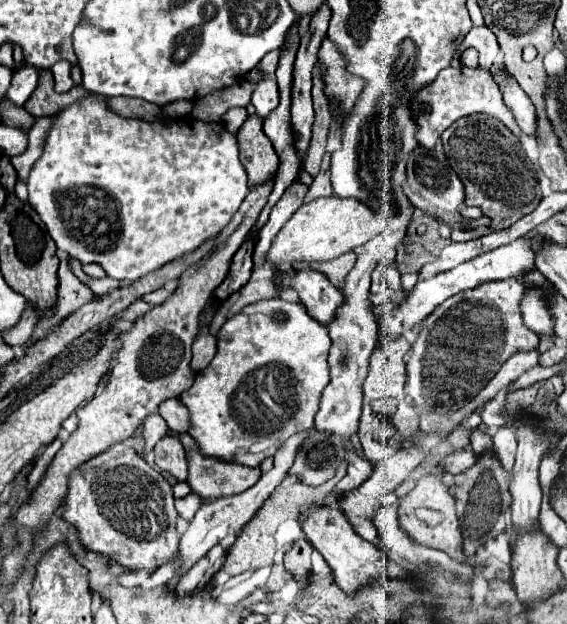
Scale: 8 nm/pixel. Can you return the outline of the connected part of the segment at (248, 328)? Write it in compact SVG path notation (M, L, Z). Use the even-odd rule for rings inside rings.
M282 298L258 300L244 306L236 316L228 318L218 332L216 356L212 358L208 368L196 374L192 388L188 388L180 396L180 402L190 412L188 434L194 438L202 456L256 468L264 458L274 456L284 440L298 432L312 430L314 416L320 408L322 390L330 382L328 350L328 328L324 324L316 324L316 320L312 320L312 316L304 312L302 304L286 302ZM272 436L280 436L282 440L262 454L250 454L252 444Z

